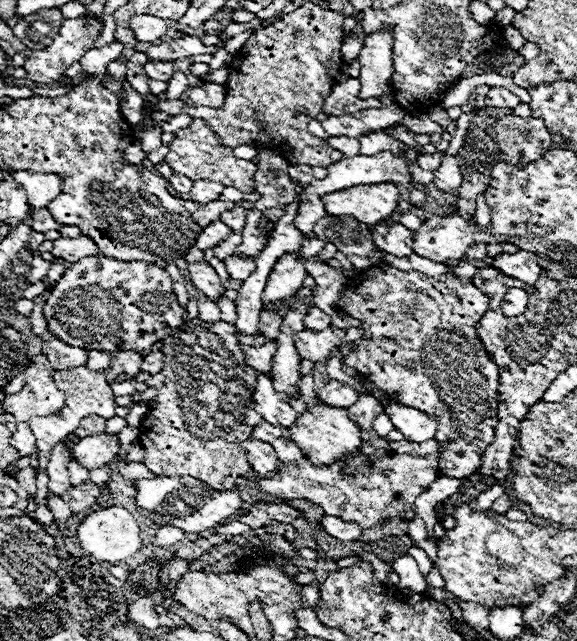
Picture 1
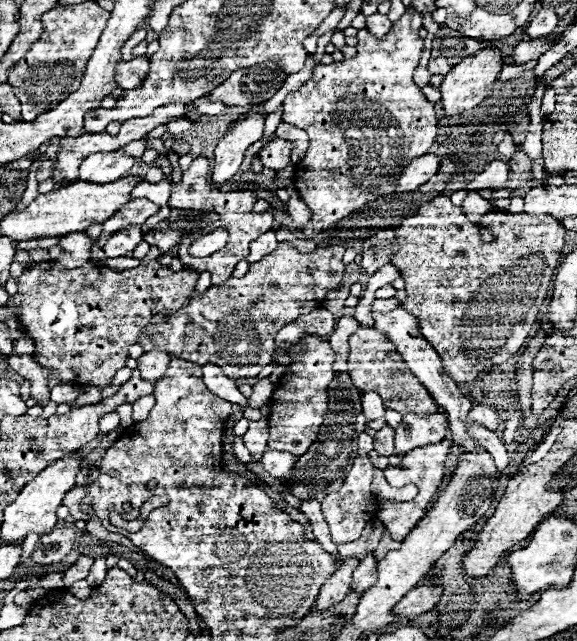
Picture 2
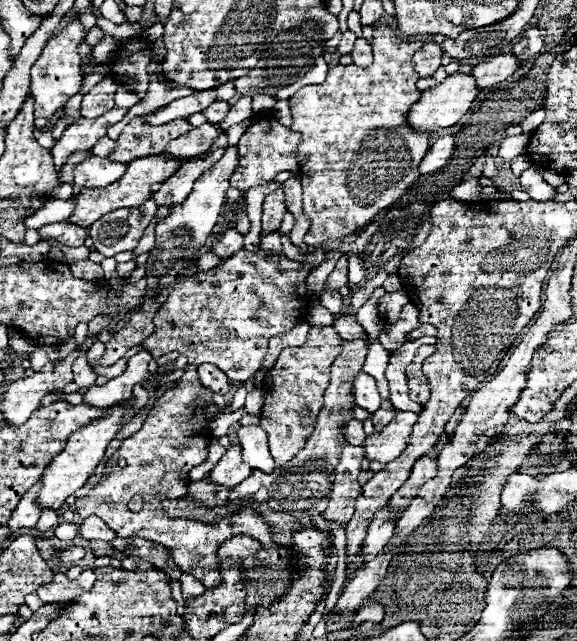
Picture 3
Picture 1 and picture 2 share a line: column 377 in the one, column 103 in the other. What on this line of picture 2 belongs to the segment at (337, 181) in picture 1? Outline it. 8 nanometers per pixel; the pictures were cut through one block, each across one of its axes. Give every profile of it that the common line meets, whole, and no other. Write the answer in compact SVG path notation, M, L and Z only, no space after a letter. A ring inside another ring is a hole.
M120 152L90 154L80 164L78 180L94 182L94 184L114 182L118 178L124 178L132 166L134 166L134 158Z

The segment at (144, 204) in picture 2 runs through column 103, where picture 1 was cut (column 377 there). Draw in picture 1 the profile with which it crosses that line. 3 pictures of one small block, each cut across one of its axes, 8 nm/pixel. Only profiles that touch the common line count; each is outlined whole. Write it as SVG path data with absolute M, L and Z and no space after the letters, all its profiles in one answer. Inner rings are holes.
M384 222L376 224L378 230L374 232L374 242L376 246L380 246L380 250L384 250L386 254L394 254L398 258L410 256L412 250L412 232L402 226L402 224L392 224L386 226Z

